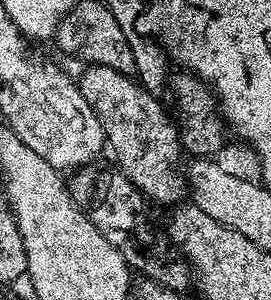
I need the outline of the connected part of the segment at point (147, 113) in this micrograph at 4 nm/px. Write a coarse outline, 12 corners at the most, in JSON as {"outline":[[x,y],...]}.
{"outline":[[110,65],[80,92],[125,175],[153,204],[186,195],[161,100]]}

